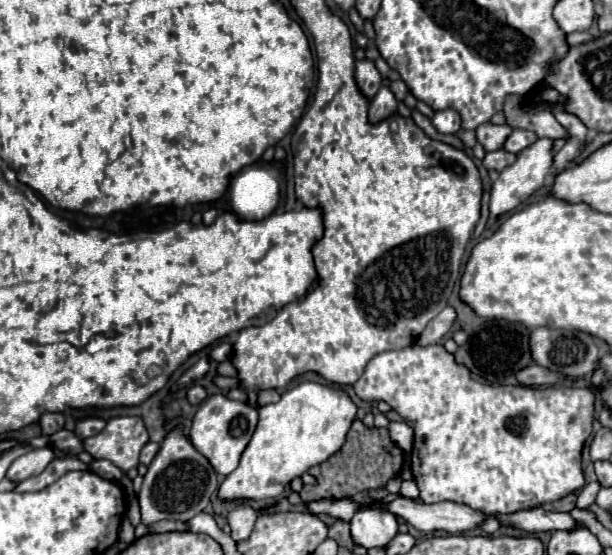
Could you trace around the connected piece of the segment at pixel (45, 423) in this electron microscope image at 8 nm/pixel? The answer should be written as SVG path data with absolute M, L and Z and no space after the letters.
M44 413L40 417L40 427L44 435L54 435L56 431L64 429L64 415L62 413Z

